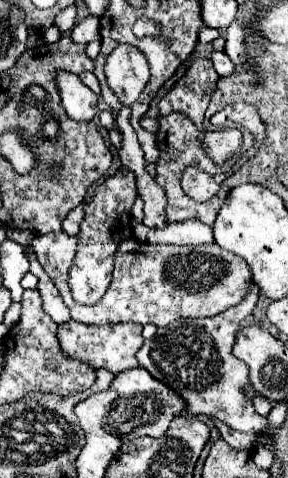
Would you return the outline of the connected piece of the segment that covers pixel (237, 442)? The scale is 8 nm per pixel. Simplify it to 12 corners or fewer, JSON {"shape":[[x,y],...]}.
{"shape":[[214,420],[232,448],[252,450],[256,446],[256,436],[236,432],[226,424]]}

